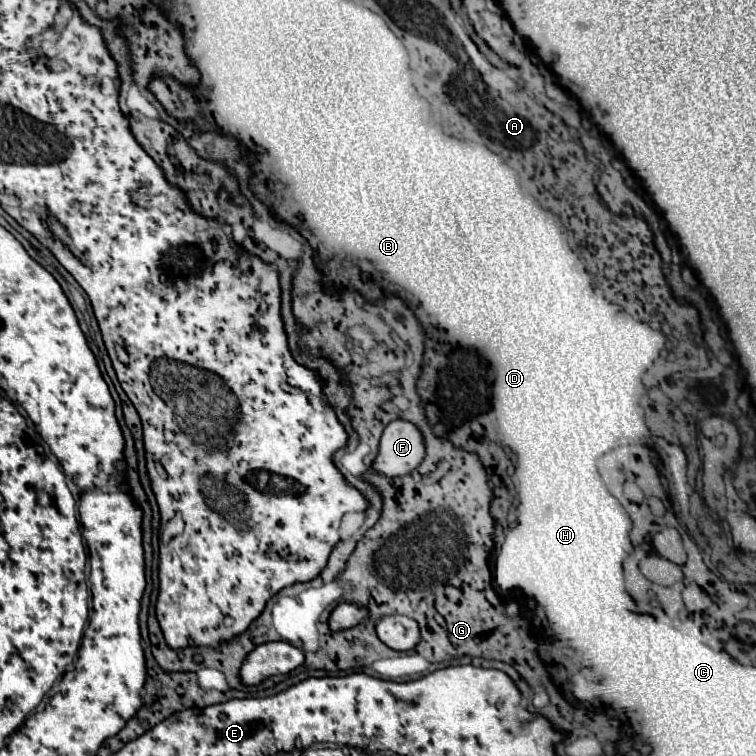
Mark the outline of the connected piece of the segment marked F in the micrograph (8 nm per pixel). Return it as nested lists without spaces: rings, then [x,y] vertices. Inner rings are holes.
[[[392,420],[382,434],[374,468],[386,476],[404,476],[412,472],[426,456],[420,428],[408,420]]]

